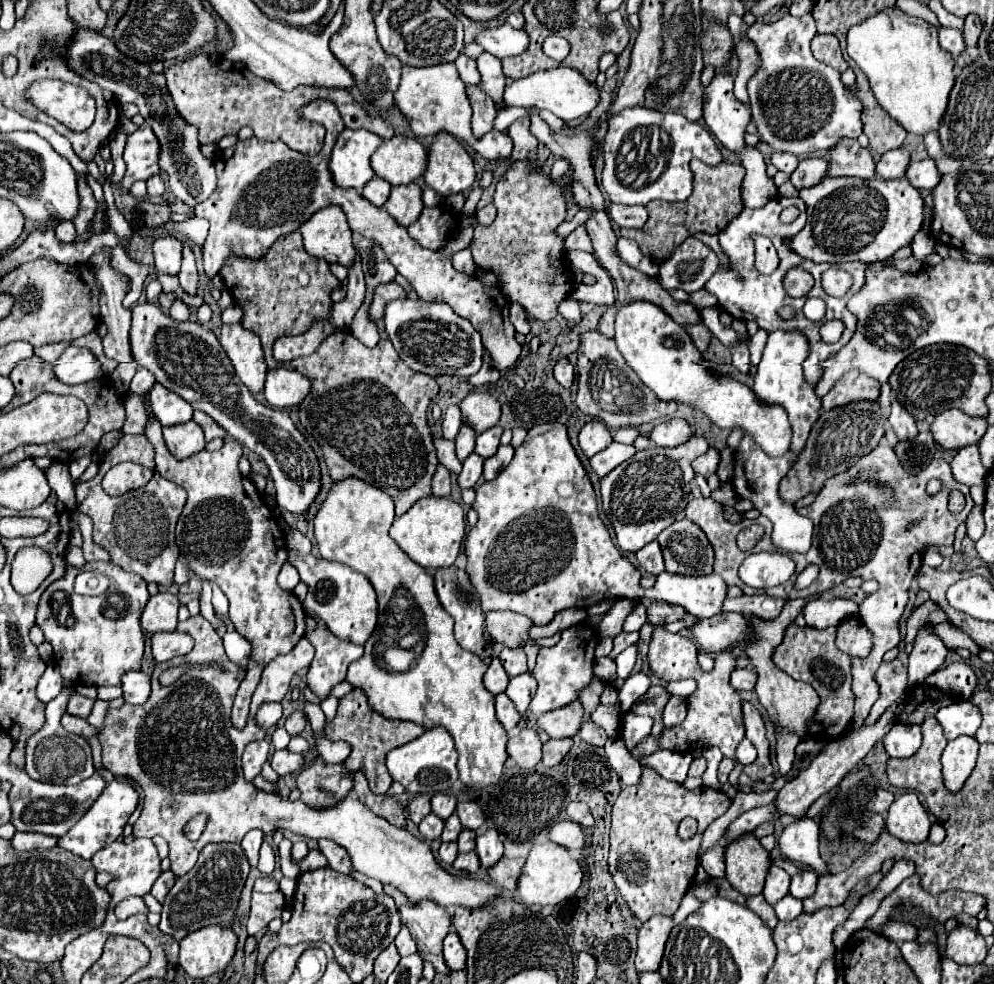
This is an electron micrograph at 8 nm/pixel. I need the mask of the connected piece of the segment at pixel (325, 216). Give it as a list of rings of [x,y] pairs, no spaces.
[[[339,206],[317,210],[317,214],[303,222],[299,230],[303,234],[303,246],[311,256],[323,258],[329,264],[337,262],[345,268],[355,262],[357,252],[351,242],[351,230]]]

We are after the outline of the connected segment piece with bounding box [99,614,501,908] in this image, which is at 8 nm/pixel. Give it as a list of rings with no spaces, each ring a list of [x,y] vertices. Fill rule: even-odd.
[[[199,614],[191,616],[185,622],[177,624],[179,632],[193,636],[195,646],[189,654],[173,658],[169,662],[157,664],[151,674],[151,696],[141,706],[123,704],[119,710],[109,710],[105,726],[99,732],[103,746],[103,766],[113,774],[131,776],[141,784],[145,792],[143,810],[133,824],[133,836],[153,838],[155,834],[163,836],[169,842],[171,870],[177,876],[187,874],[203,846],[221,844],[221,842],[241,842],[243,836],[257,828],[265,836],[275,830],[289,830],[293,834],[305,836],[309,840],[329,838],[343,846],[357,872],[363,872],[371,878],[377,878],[383,884],[397,886],[411,902],[433,900],[439,906],[465,906],[465,908],[483,908],[493,900],[501,898],[501,888],[473,878],[461,878],[445,872],[427,842],[415,838],[409,830],[399,830],[389,826],[389,822],[367,810],[365,804],[349,792],[337,806],[313,808],[301,800],[291,802],[279,798],[273,792],[261,792],[251,782],[245,782],[241,768],[241,754],[247,742],[263,740],[265,730],[257,724],[255,714],[265,702],[281,702],[289,690],[289,682],[295,672],[307,668],[313,660],[313,646],[303,638],[287,656],[277,656],[265,668],[257,692],[253,694],[253,706],[249,722],[243,730],[235,730],[231,724],[231,706],[235,692],[245,678],[233,662],[229,662],[221,636],[215,628]],[[189,662],[193,668],[177,680],[173,686],[159,686],[159,674],[171,666]],[[203,662],[219,662],[225,670],[217,668],[195,668]],[[197,812],[209,816],[207,828],[197,842],[191,842],[183,834],[183,826]]]

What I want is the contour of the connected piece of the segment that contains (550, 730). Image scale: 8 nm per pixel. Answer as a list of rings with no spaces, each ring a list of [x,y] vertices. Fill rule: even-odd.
[[[573,702],[565,708],[545,712],[537,722],[551,738],[573,738],[583,724],[583,706],[581,702]]]

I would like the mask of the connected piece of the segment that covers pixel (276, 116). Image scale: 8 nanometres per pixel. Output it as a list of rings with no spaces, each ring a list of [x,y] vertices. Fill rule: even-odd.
[[[205,52],[169,66],[165,70],[165,78],[181,118],[199,128],[201,144],[215,144],[223,136],[237,134],[243,126],[251,126],[259,140],[283,140],[293,150],[313,156],[323,146],[323,126],[301,118],[299,108],[317,98],[331,100],[339,108],[345,128],[365,128],[385,140],[393,138],[395,134],[393,126],[385,118],[369,116],[369,112],[359,102],[355,102],[347,90],[299,86],[293,92],[283,92],[273,86],[273,82],[251,74],[251,70],[243,62],[229,62],[227,58],[213,62]]]

